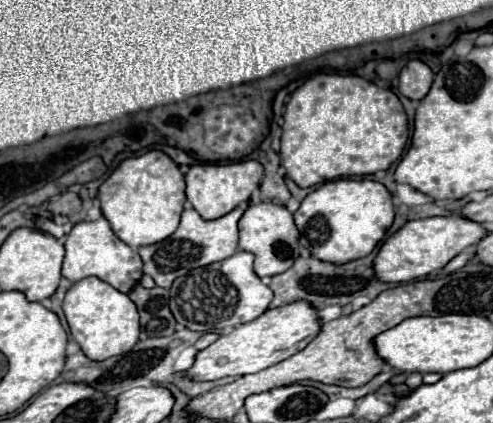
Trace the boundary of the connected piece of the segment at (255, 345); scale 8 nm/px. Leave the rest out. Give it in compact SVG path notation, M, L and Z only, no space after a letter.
M289 303L287 307L267 309L255 321L237 325L229 335L221 335L207 349L197 351L193 365L183 371L183 375L195 381L215 381L227 375L241 377L263 371L265 367L271 367L301 351L319 333L319 327L321 323L317 311L309 303Z

